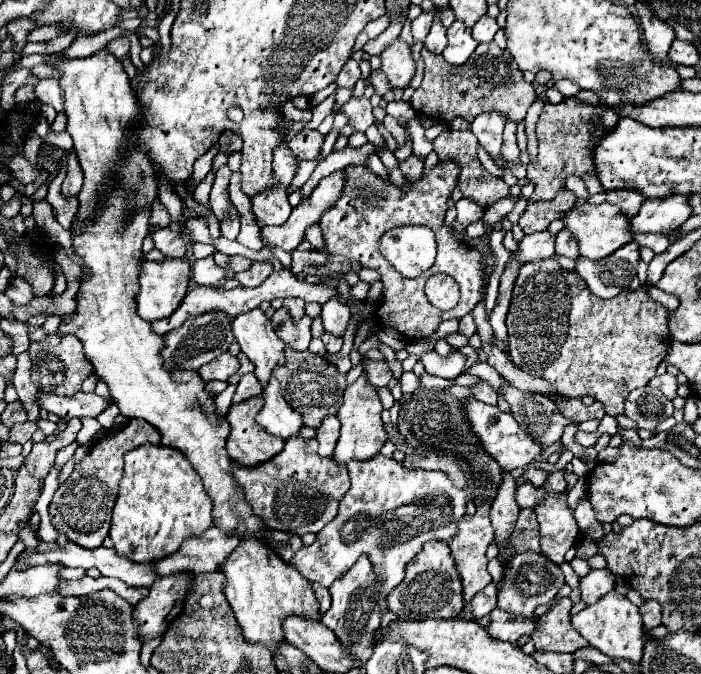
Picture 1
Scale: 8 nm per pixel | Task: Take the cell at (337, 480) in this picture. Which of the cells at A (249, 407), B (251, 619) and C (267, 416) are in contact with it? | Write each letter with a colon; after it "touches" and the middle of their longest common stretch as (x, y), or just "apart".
A: touches (260, 463)
B: touches (246, 500)
C: touches (291, 437)

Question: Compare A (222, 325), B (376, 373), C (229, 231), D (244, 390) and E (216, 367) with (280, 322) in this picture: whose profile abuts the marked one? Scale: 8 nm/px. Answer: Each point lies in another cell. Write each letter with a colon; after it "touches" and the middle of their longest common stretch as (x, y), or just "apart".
A: apart
B: apart
C: apart
D: apart
E: apart

